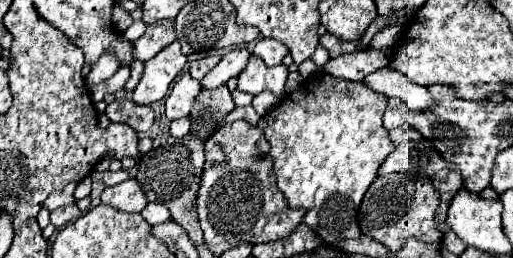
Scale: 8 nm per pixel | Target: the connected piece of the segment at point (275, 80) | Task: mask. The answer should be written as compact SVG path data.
M251 57L247 67L239 75L239 91L247 91L251 95L271 91L275 97L285 97L285 81L287 81L287 67L285 65L275 65L267 67L261 59Z

